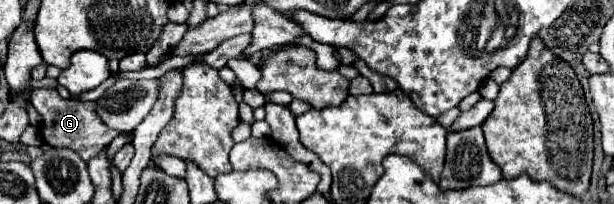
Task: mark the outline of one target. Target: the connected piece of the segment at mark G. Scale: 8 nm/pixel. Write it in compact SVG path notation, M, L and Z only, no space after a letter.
M32 89L30 91L30 103L38 109L42 115L42 139L52 147L70 147L82 155L82 159L90 159L98 155L114 137L118 137L118 131L112 131L98 119L94 111L94 103L82 103L76 99L62 99L56 89Z

